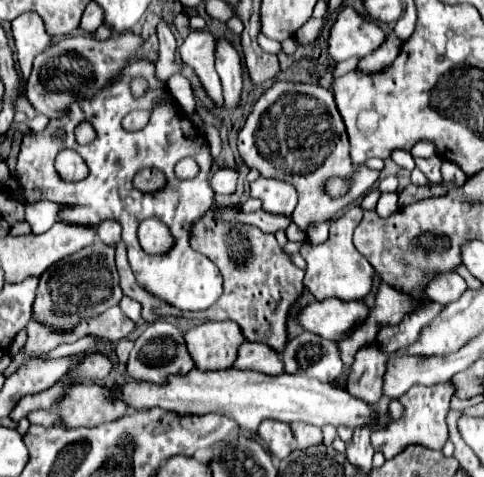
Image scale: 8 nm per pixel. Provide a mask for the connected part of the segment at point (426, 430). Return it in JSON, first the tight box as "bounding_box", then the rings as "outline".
{"bounding_box":[370,383,454,459],"outline":[[[440,383],[430,387],[415,385],[412,389],[408,389],[400,397],[400,403],[404,405],[404,417],[394,419],[386,429],[372,431],[370,443],[374,451],[382,451],[386,459],[392,459],[394,455],[398,455],[398,451],[402,451],[402,447],[410,443],[422,443],[424,447],[430,447],[430,449],[442,449],[444,443],[448,441],[446,413],[450,411],[452,395],[454,395],[454,387],[450,383]]]}

